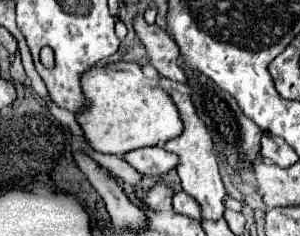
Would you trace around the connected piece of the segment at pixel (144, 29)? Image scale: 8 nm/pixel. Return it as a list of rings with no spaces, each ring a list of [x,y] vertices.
[[[142,16],[134,18],[134,30],[136,36],[140,38],[140,42],[146,48],[148,60],[150,64],[166,78],[186,84],[186,74],[184,70],[176,64],[176,56],[178,56],[178,46],[174,44],[174,40],[170,40],[168,32],[162,30],[160,26],[150,26],[144,22]]]

